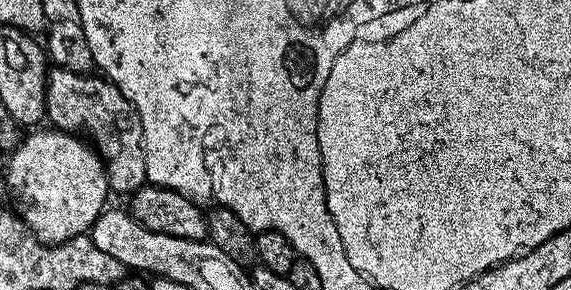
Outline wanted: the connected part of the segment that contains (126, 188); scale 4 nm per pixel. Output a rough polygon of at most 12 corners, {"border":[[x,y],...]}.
{"border":[[51,67],[45,119],[81,134],[115,193],[147,183],[138,112],[98,74]]}

